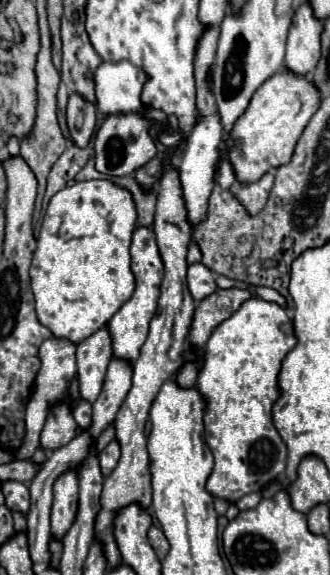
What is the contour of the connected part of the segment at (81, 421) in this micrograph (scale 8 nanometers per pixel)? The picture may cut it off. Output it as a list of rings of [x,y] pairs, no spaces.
[[[81,400],[81,402],[77,404],[77,408],[75,408],[75,412],[73,412],[73,418],[75,418],[75,422],[79,424],[81,430],[85,430],[85,428],[89,428],[89,424],[93,424],[91,412],[93,412],[93,410],[91,410],[91,402]]]

